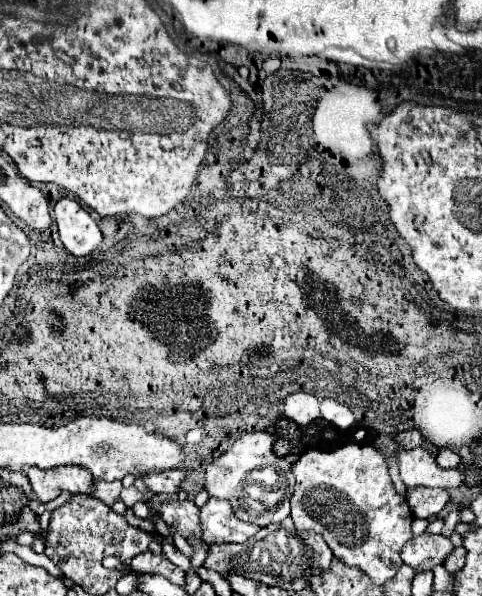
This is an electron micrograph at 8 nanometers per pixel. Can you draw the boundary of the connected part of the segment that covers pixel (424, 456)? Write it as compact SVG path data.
M416 447L400 451L400 479L408 489L418 485L450 489L464 483L464 473L460 469L442 469L430 451Z

